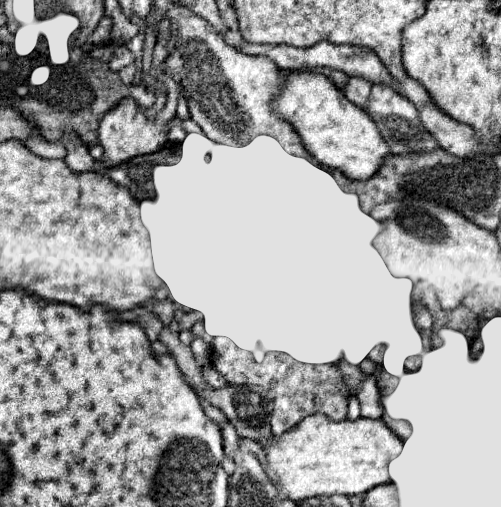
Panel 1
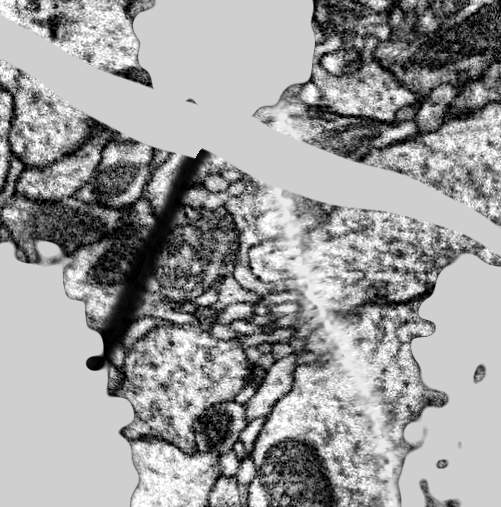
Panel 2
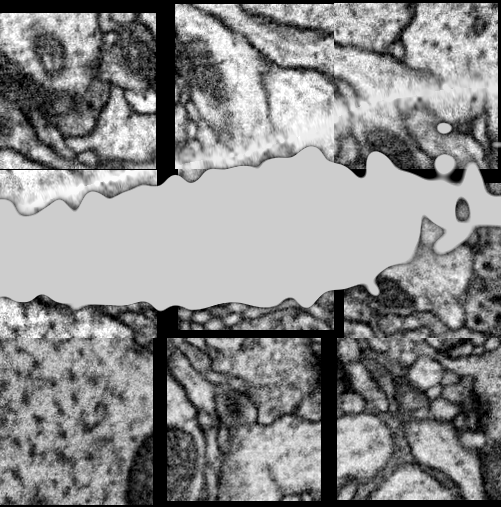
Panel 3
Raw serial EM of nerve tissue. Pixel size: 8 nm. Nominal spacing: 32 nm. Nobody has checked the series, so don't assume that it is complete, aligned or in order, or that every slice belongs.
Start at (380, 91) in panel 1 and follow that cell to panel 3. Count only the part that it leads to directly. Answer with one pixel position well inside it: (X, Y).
(381, 133)

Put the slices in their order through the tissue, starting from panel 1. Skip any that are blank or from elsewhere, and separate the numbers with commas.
1, 2, 3

